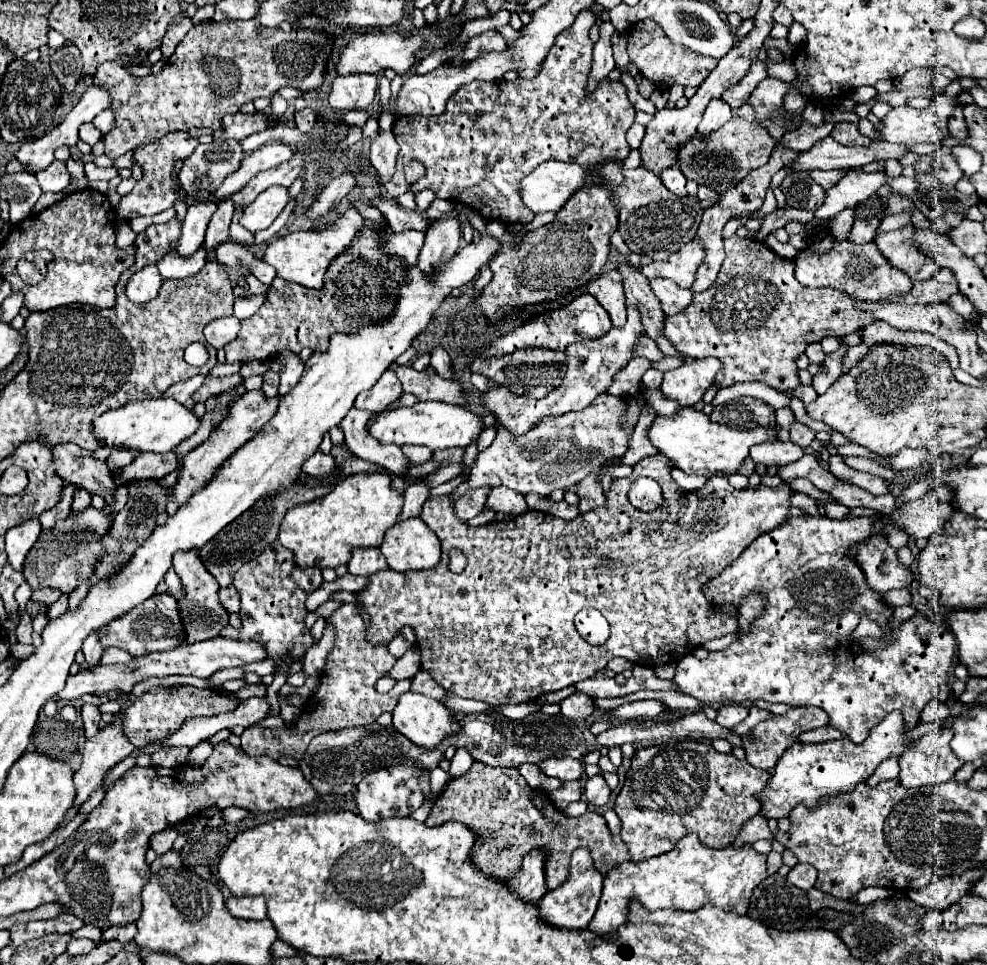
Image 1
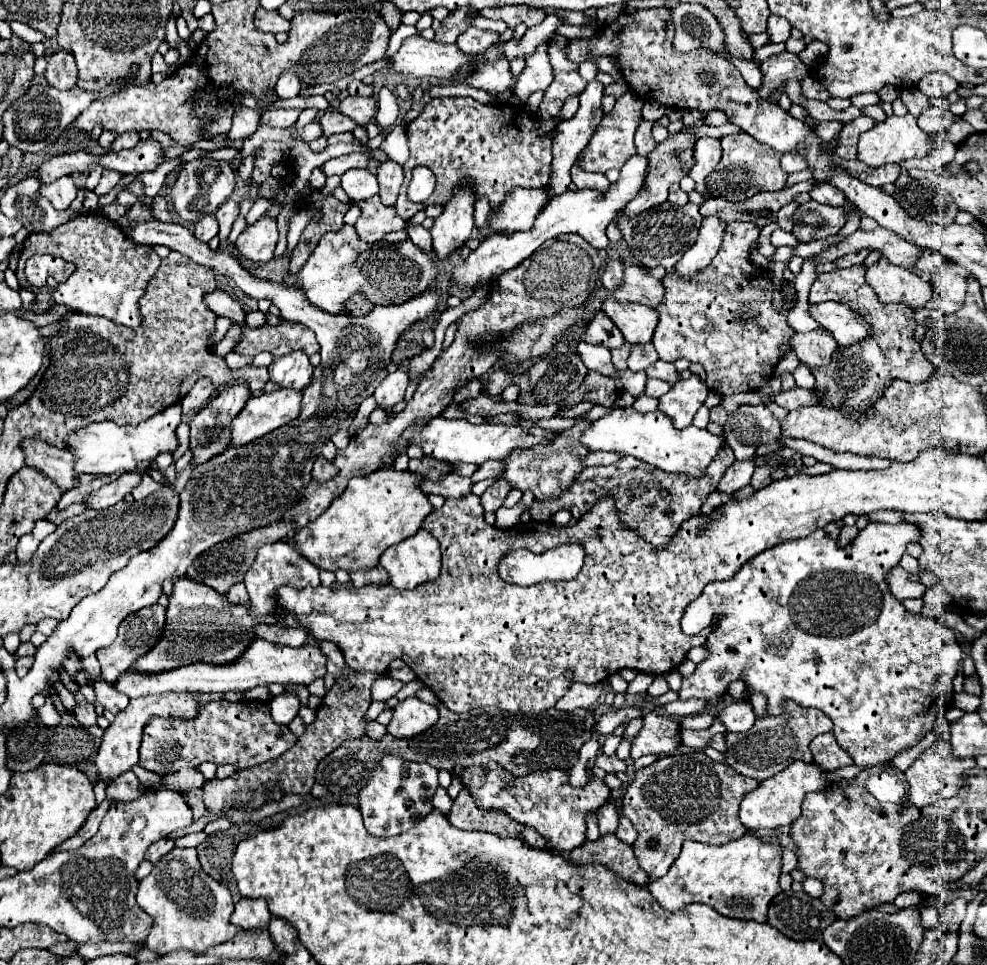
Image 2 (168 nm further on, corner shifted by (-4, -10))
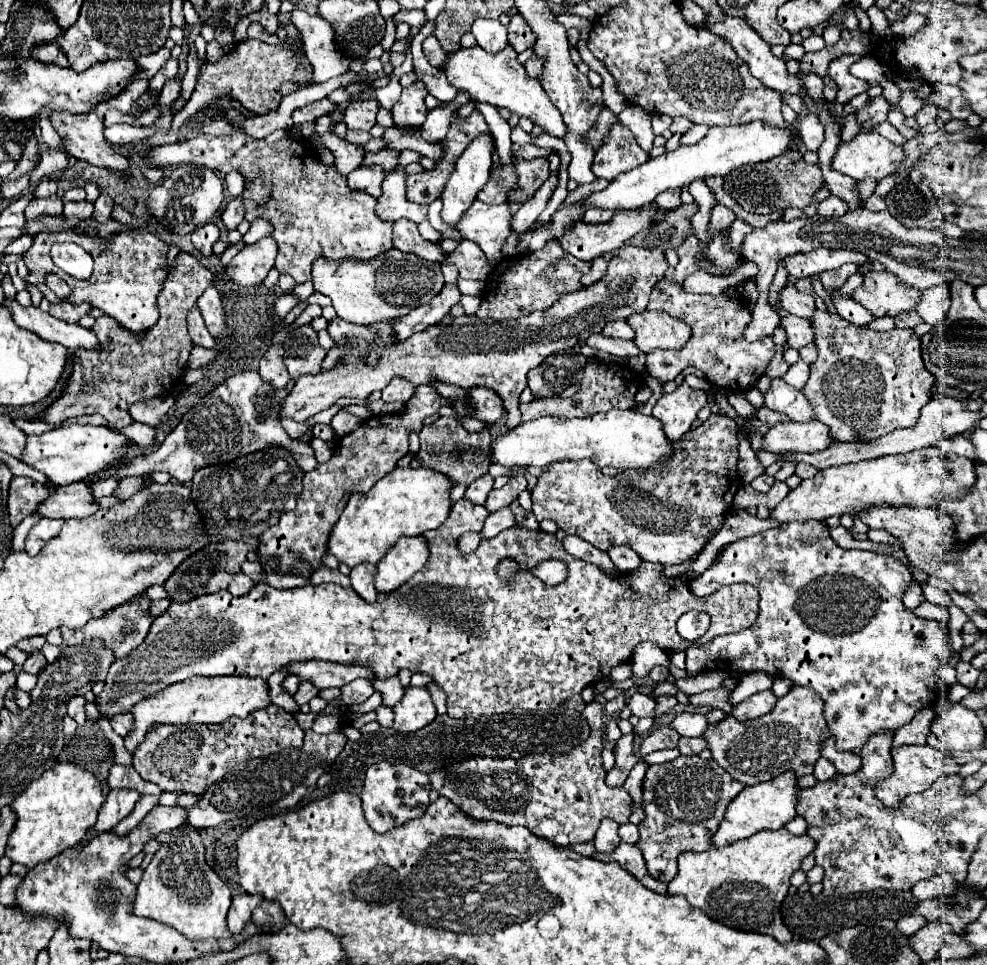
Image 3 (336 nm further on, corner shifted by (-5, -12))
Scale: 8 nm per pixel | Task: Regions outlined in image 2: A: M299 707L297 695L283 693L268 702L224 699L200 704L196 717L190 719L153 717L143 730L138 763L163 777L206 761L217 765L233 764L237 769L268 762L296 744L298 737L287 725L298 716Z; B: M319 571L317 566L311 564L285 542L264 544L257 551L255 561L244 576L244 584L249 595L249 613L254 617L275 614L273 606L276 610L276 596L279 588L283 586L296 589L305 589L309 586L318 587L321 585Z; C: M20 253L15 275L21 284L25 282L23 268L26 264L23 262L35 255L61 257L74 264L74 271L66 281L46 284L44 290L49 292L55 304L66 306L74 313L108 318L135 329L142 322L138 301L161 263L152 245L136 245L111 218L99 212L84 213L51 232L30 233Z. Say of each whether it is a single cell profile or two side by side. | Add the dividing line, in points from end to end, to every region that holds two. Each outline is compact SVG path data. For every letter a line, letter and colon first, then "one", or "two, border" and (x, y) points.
A: two, border (268, 702), (270, 717), (276, 723), (286, 726)
B: one
C: one

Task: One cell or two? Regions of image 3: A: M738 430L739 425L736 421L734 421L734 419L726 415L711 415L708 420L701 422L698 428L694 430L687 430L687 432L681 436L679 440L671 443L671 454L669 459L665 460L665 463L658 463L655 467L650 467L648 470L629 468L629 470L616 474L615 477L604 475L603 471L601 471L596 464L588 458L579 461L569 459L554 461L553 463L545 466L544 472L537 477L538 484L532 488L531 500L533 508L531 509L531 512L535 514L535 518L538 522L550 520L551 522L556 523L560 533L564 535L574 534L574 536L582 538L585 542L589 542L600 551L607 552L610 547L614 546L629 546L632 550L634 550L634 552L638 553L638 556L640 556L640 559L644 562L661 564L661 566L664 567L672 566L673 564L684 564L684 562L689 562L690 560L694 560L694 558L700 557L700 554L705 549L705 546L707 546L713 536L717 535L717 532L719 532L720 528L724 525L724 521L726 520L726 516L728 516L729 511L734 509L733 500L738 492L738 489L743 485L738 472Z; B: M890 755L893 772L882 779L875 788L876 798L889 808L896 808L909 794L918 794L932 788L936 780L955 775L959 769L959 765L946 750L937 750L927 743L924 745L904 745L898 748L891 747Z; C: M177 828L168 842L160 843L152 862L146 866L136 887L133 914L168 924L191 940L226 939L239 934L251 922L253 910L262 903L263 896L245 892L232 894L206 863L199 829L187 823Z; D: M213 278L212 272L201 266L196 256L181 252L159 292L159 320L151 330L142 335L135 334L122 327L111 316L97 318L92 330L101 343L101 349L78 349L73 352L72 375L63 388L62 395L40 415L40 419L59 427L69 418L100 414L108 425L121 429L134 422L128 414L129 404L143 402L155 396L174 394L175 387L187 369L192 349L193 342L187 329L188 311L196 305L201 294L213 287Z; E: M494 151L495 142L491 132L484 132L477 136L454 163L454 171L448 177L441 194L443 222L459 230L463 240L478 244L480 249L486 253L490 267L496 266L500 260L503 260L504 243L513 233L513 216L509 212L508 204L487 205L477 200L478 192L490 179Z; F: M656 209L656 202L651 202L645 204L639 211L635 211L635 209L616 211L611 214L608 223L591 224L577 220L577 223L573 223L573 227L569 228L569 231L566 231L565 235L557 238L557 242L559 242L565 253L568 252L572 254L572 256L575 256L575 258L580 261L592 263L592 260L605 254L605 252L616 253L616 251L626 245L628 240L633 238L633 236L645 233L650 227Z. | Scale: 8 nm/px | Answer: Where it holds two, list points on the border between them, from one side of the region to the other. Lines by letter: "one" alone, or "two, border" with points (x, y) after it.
A: one
B: one
C: two, border (233, 894), (225, 918), (227, 929), (231, 934)
D: one
E: two, border (476, 200), (464, 213), (454, 226)
F: one

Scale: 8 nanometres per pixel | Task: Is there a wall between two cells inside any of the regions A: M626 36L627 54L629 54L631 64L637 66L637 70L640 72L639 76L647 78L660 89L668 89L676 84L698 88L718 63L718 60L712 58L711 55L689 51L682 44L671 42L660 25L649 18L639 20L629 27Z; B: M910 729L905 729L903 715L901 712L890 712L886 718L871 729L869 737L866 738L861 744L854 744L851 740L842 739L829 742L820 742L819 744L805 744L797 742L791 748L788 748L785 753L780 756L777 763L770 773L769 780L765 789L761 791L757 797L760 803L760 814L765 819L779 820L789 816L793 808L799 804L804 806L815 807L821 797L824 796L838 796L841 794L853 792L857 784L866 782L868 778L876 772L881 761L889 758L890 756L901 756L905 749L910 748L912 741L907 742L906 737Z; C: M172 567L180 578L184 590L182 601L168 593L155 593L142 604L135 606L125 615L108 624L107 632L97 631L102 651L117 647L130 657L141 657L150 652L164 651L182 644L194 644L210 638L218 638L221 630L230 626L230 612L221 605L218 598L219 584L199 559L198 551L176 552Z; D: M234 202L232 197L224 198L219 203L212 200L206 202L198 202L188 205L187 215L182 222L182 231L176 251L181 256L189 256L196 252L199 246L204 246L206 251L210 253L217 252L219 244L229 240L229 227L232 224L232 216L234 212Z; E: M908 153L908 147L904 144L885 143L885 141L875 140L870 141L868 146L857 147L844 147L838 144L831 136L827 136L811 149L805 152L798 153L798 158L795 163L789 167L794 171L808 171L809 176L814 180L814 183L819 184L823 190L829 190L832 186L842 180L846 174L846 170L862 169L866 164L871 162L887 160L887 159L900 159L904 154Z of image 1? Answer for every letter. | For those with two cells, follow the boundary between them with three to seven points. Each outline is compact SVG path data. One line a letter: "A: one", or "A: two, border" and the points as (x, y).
A: one
B: one
C: two, border (178, 601), (178, 616), (181, 622), (184, 642)
D: two, border (218, 203), (208, 221), (201, 243), (203, 245)
E: two, border (845, 170), (843, 168), (815, 168), (808, 171)

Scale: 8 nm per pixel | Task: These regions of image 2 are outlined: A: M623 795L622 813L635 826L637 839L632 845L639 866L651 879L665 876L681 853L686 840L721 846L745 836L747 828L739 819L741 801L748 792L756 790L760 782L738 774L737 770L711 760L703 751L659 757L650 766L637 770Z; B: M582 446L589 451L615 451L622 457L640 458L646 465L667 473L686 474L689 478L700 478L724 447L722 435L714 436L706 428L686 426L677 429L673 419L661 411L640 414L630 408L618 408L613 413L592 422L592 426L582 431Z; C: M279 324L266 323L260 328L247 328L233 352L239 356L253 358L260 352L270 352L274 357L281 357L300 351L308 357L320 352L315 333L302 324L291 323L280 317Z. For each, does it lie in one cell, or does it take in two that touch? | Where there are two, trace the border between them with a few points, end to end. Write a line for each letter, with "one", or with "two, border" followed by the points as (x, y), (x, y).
A: one
B: one
C: one

